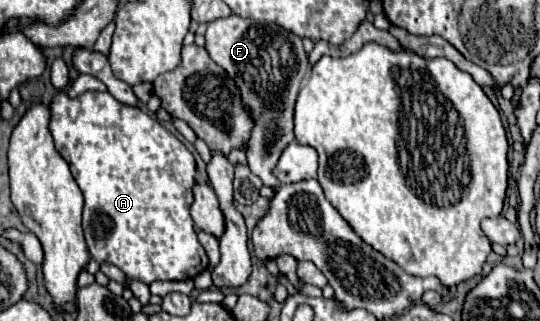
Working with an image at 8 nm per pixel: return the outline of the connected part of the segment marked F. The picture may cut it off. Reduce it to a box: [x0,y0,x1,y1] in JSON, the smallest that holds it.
[205,16,309,190]

